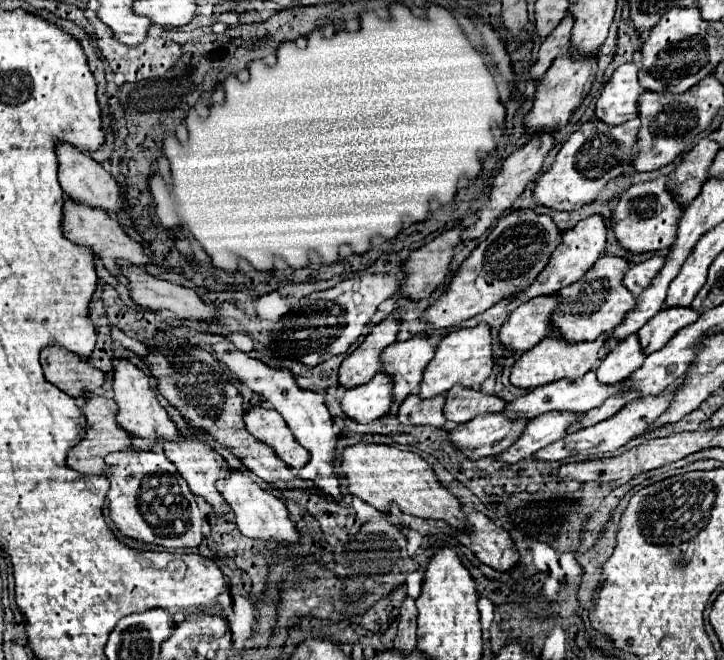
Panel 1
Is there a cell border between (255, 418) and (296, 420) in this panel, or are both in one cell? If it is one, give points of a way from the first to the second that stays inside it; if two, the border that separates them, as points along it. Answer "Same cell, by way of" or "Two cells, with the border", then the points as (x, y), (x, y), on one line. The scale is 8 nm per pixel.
Two cells, with the border (267, 406), (271, 410), (276, 410), (280, 413), (284, 421), (286, 421), (286, 425), (292, 431), (293, 436), (296, 437), (296, 440)

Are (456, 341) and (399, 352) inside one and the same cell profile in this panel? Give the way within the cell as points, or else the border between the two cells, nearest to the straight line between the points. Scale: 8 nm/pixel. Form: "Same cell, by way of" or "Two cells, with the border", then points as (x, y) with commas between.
Two cells, with the border (416, 393), (420, 386), (420, 381), (422, 381), (425, 368), (429, 365), (432, 357), (434, 357), (436, 343)

